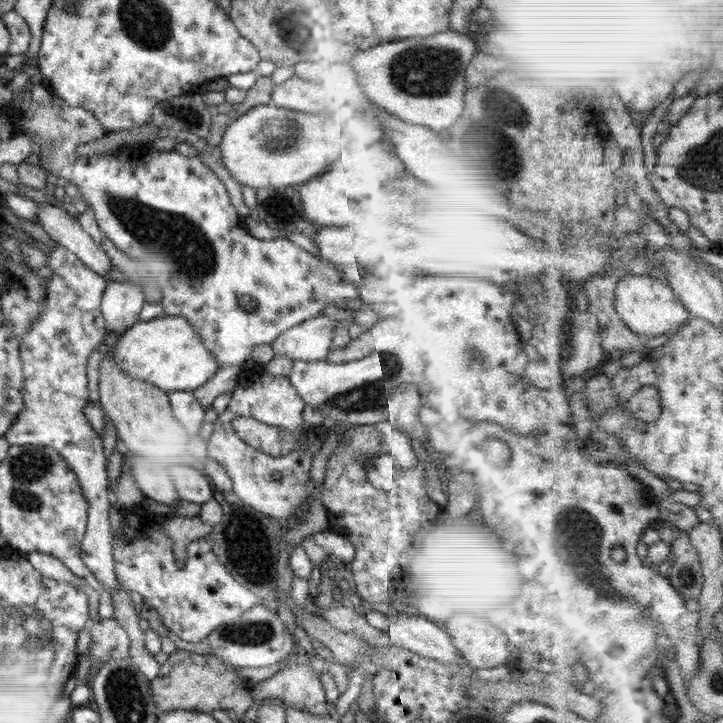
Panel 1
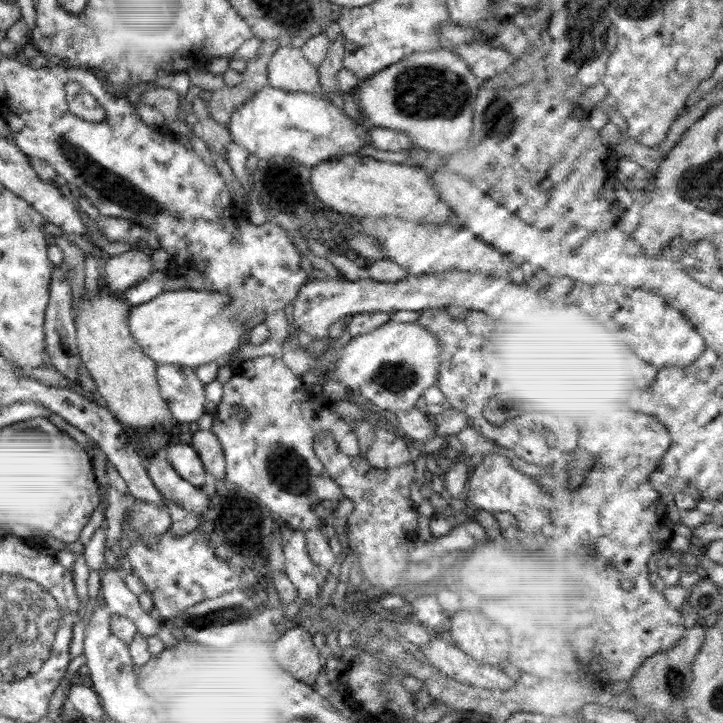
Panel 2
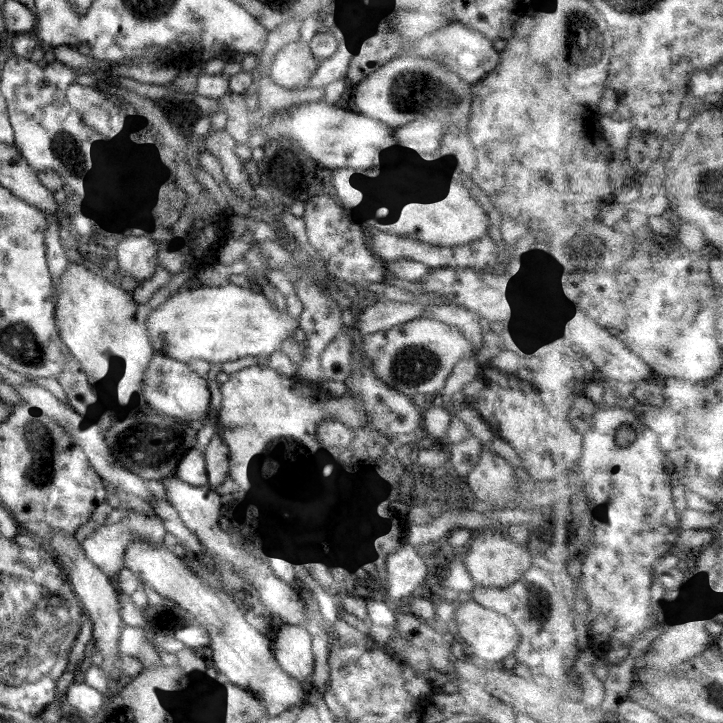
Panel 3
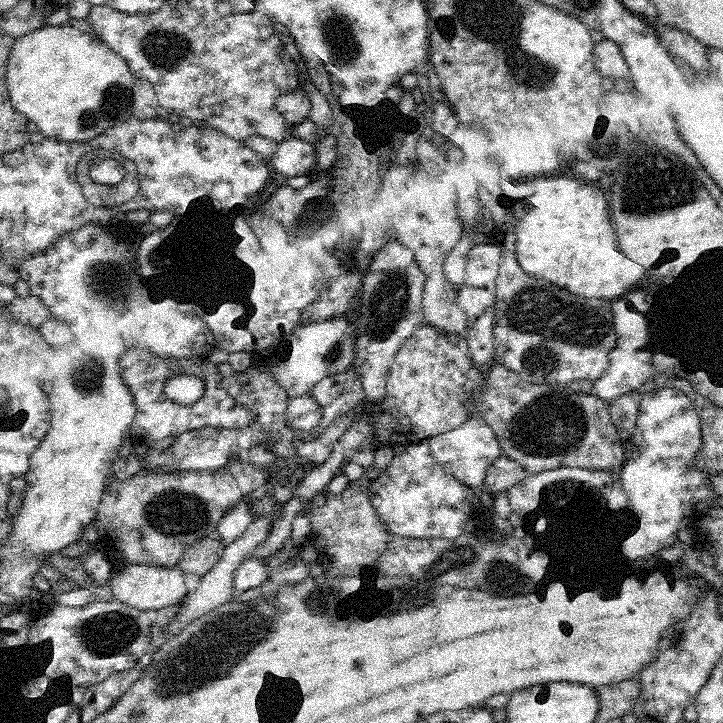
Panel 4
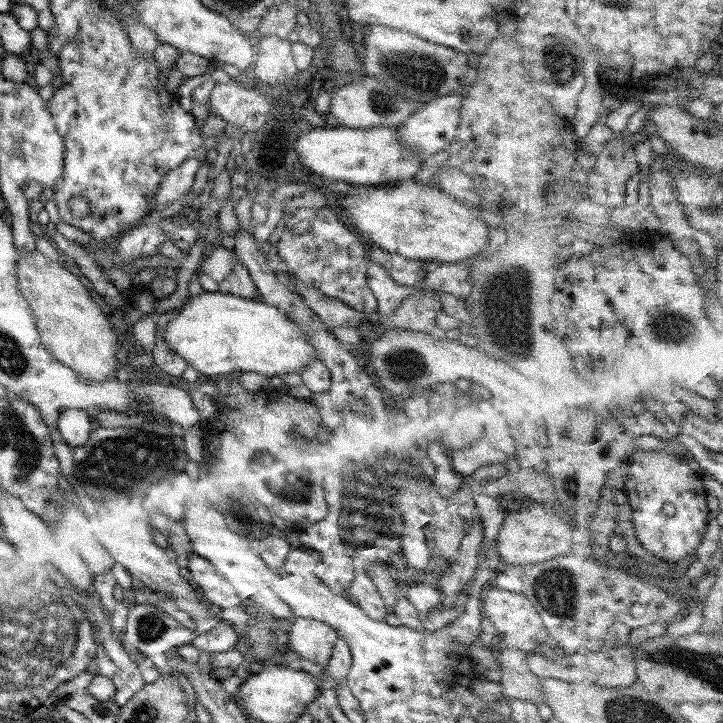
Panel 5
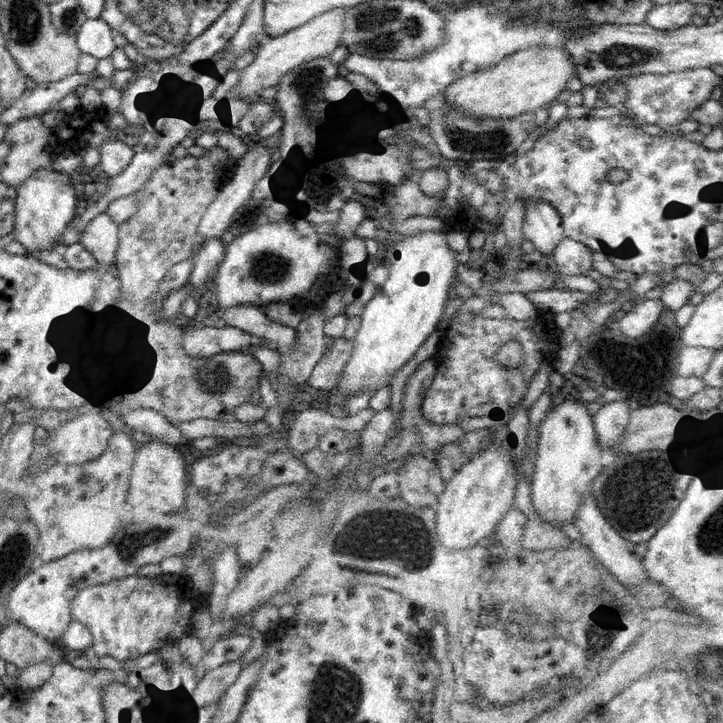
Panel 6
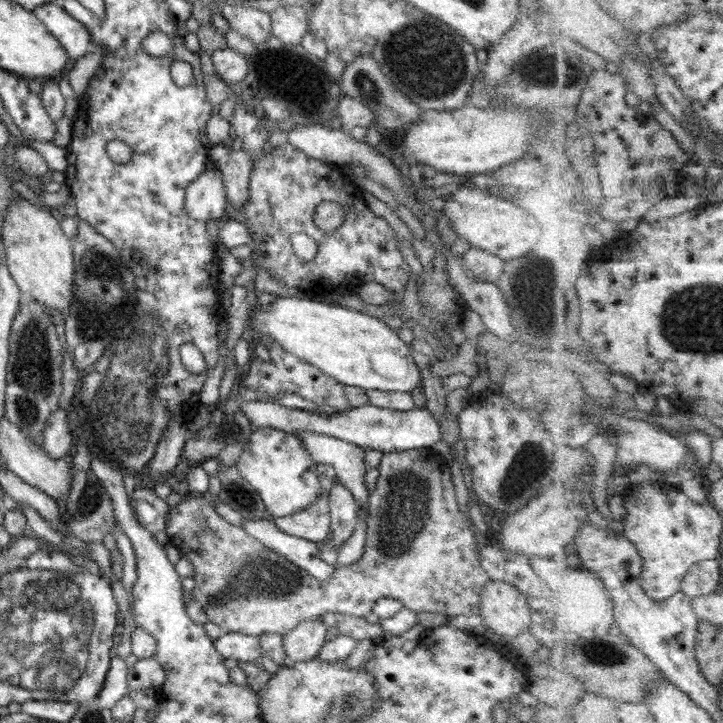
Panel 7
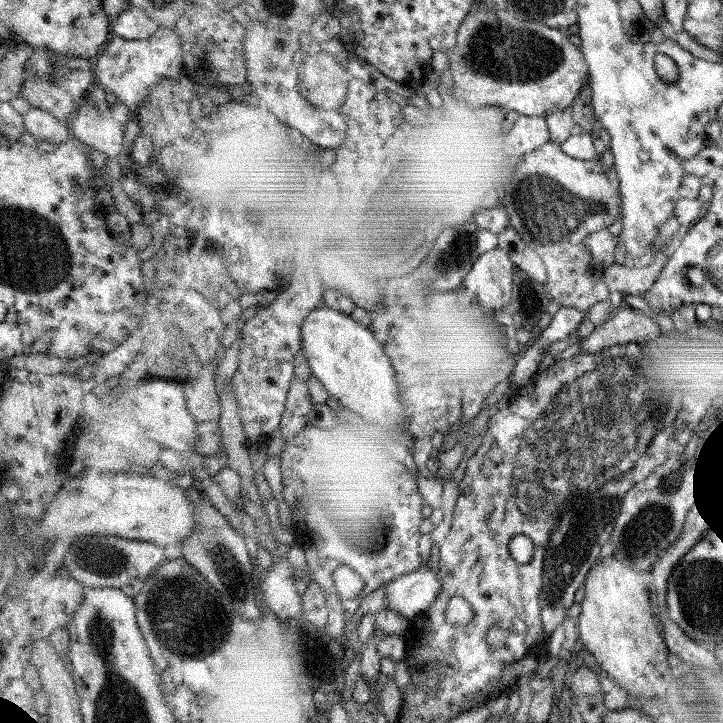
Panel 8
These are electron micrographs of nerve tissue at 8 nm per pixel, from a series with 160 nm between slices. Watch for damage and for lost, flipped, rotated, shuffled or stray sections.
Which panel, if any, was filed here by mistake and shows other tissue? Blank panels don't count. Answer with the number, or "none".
4

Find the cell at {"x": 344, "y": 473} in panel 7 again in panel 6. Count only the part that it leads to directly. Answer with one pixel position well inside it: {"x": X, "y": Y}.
{"x": 202, "y": 342}

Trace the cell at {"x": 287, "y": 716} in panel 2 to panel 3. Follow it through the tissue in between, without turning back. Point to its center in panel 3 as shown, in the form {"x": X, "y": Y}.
{"x": 241, "y": 653}

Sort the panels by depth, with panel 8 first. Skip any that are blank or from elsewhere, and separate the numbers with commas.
8, 7, 6, 5, 3, 2, 1

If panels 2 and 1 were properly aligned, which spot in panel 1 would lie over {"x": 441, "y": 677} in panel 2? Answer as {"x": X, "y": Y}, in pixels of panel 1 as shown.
{"x": 443, "y": 672}

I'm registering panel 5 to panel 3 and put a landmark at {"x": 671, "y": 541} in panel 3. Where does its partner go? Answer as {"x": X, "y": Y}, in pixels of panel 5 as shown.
{"x": 693, "y": 531}

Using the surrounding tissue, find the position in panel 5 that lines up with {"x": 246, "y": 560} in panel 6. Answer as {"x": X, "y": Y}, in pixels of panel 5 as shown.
{"x": 576, "y": 434}

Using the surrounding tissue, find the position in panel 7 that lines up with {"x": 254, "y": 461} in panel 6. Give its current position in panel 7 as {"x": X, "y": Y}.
{"x": 482, "y": 445}

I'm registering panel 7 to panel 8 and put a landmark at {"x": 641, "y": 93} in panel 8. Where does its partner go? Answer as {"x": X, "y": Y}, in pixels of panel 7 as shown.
{"x": 220, "y": 722}

